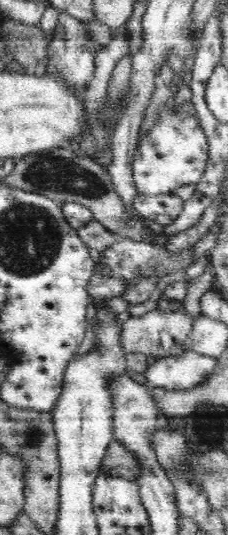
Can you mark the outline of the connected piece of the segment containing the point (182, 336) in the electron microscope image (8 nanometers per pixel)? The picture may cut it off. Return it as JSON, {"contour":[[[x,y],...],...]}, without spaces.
{"contour":[[[156,308],[143,316],[130,315],[122,325],[118,342],[126,353],[139,352],[157,358],[178,356],[191,350],[190,330],[192,324],[194,324],[194,318],[184,309],[165,312]]]}

